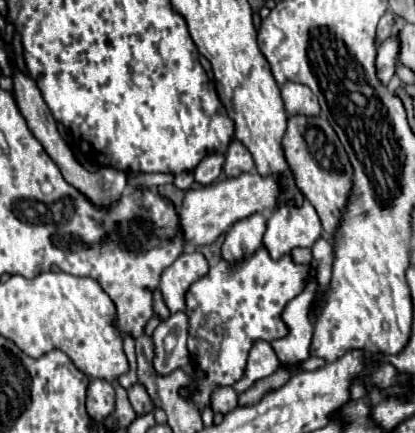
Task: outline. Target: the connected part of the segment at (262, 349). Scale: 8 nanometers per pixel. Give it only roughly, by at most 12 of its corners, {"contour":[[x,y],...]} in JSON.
{"contour":[[255,341],[245,375],[233,385],[237,393],[273,375],[279,363],[267,341]]}

